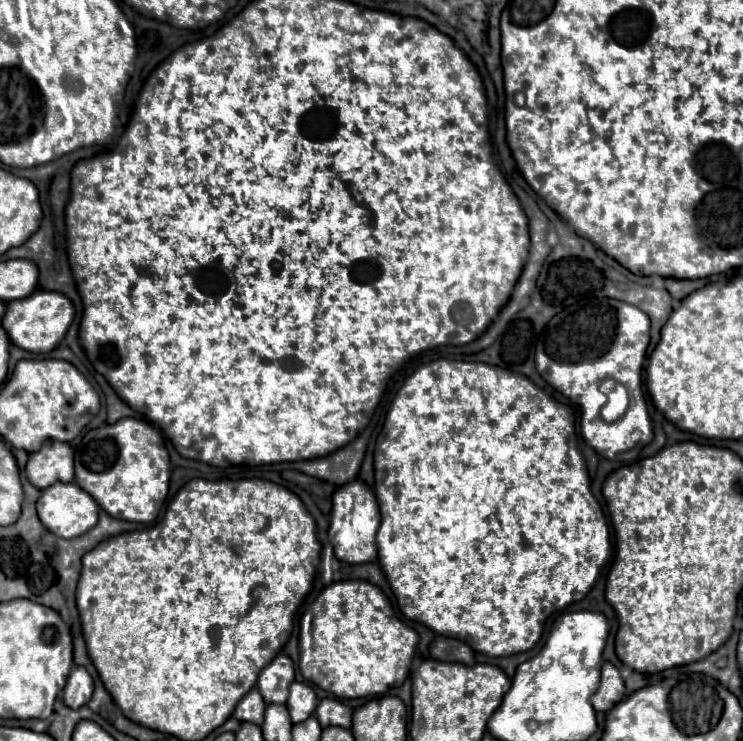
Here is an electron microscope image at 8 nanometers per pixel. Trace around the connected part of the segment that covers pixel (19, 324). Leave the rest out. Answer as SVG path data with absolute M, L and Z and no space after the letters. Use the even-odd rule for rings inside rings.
M36 289L32 295L24 299L16 299L6 303L6 315L2 319L4 329L8 331L14 345L32 351L32 353L48 353L58 347L64 339L70 323L74 317L74 307L70 299L58 291L44 291Z

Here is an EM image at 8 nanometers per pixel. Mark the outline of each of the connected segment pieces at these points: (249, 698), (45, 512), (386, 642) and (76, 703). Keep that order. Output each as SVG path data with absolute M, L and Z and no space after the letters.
M254 687L254 689L250 689L250 691L244 695L244 699L236 705L234 717L236 717L238 721L250 721L250 723L262 725L264 709L266 709L266 703L264 703L260 691Z
M76 483L50 485L42 491L36 509L42 525L64 539L86 533L98 521L98 503Z
M352 579L352 581L338 581L328 585L304 613L301 619L299 647L299 668L306 681L334 693L342 699L356 699L386 693L390 687L398 687L404 683L410 671L410 663L416 651L418 633L404 625L386 595L380 587Z
M74 667L68 677L68 683L64 687L64 703L70 709L80 709L82 705L86 705L90 701L92 689L94 689L94 685L92 685L90 673L84 667Z

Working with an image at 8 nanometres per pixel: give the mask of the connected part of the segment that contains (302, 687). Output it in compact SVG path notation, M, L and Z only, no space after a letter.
M294 681L290 685L290 695L286 705L288 705L292 721L300 723L302 719L308 719L314 713L314 707L318 705L318 697L310 685Z

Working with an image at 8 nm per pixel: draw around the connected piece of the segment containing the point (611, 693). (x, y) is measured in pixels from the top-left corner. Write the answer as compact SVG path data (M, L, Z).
M606 661L602 665L602 683L600 683L600 689L594 693L594 699L592 699L592 705L596 711L608 711L612 709L618 701L624 699L624 681L618 673L618 669Z

